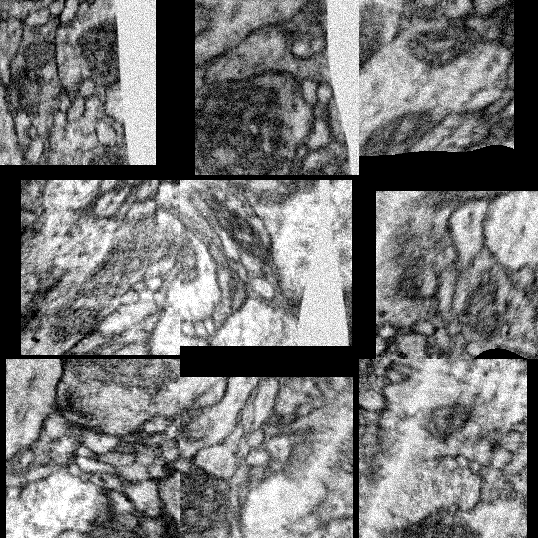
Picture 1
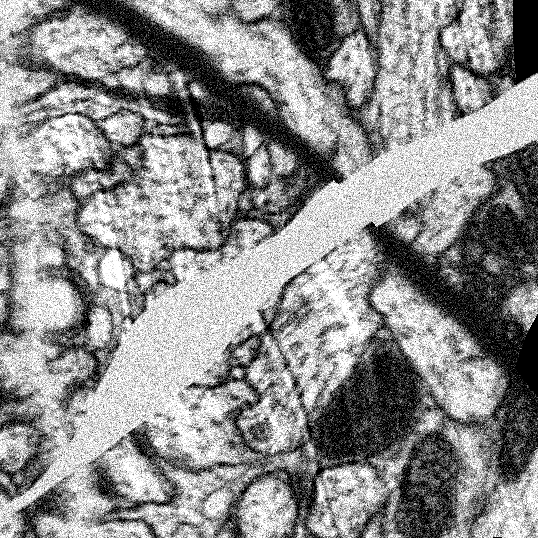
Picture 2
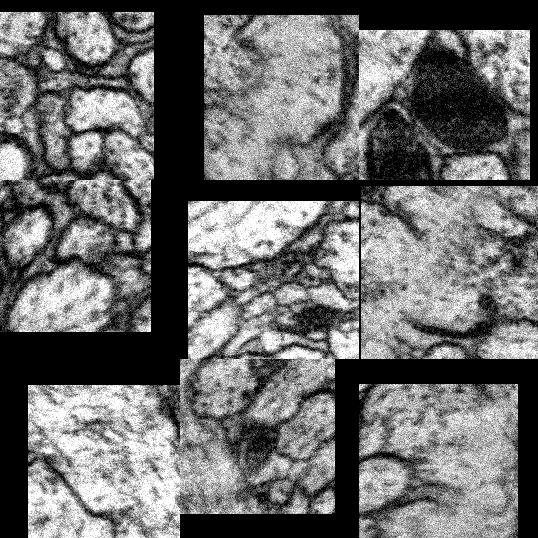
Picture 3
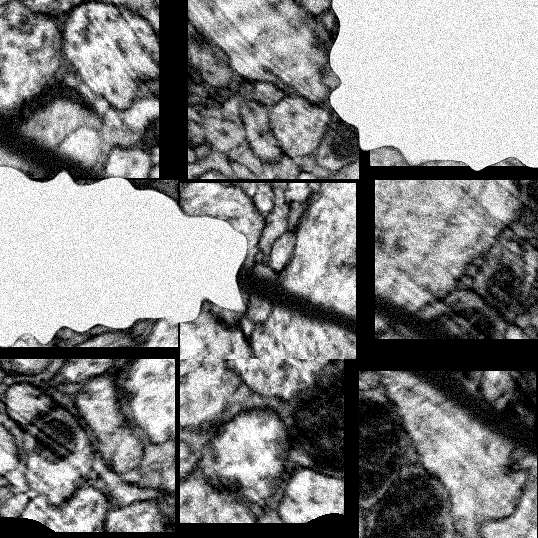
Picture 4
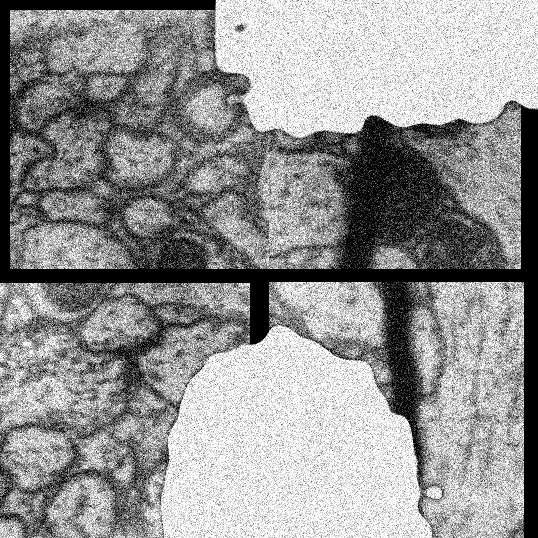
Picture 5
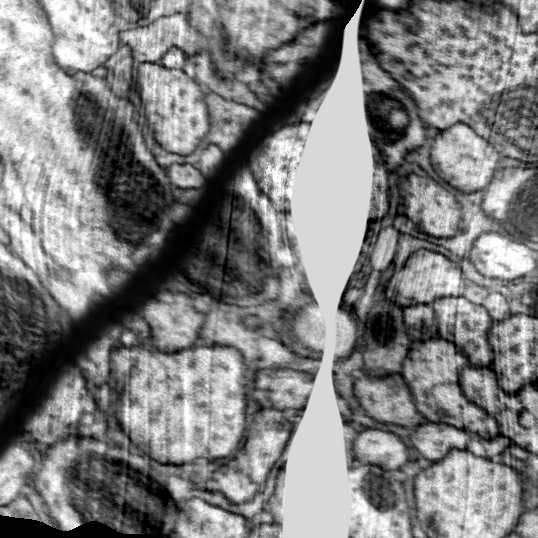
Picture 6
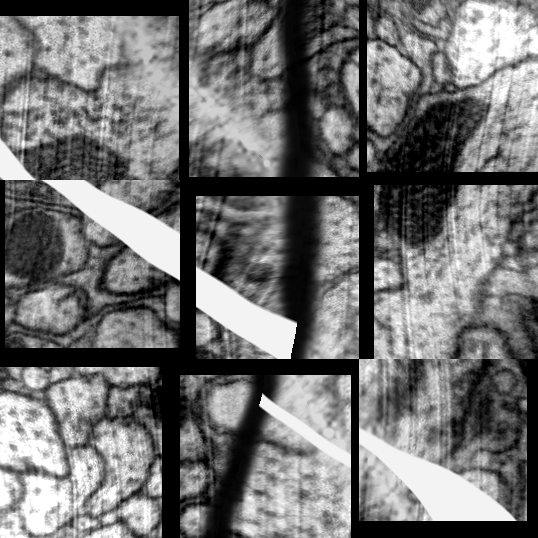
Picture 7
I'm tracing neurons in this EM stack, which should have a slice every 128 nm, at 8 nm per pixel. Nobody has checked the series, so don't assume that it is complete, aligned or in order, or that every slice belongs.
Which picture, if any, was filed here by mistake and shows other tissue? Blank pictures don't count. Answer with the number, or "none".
1

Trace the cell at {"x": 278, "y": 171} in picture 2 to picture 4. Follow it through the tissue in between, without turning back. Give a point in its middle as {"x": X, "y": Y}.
{"x": 260, "y": 138}

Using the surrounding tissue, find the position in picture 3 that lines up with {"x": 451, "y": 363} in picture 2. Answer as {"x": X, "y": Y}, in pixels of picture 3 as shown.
{"x": 380, "y": 46}

